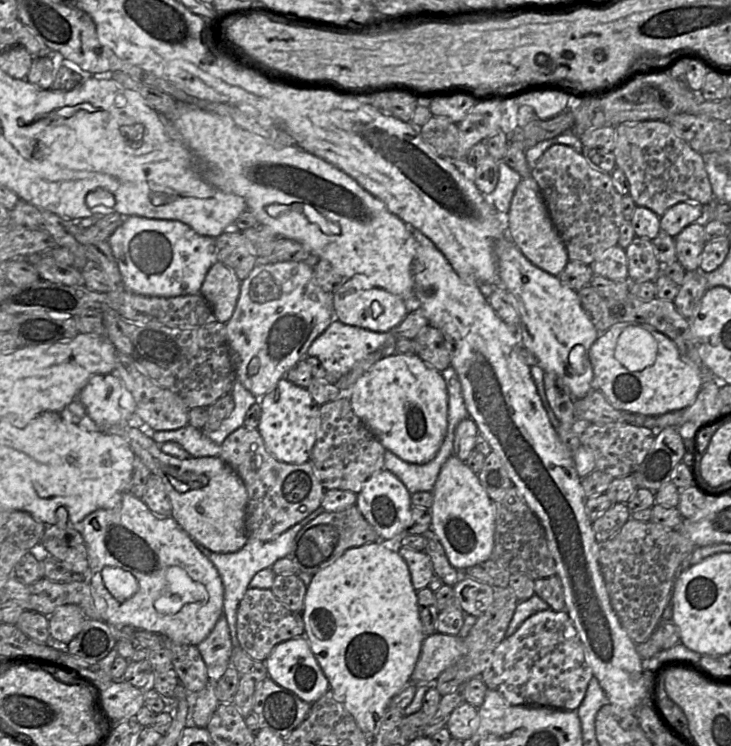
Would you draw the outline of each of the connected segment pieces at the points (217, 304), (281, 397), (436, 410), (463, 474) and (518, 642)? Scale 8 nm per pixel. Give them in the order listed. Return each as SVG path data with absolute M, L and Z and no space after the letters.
M221 262L208 270L200 294L210 304L217 321L226 323L232 316L240 294L241 280Z
M285 376L260 398L261 417L258 431L267 450L279 461L303 464L310 461L320 429L320 406L307 388L292 383Z
M395 353L379 360L342 395L348 396L355 415L382 446L400 459L412 464L425 464L437 454L447 433L448 391L441 372L417 354Z
M455 455L441 467L433 491L431 529L442 544L449 563L465 570L491 558L494 547L494 502L481 485L478 475Z
M551 608L528 617L509 637L495 648L480 678L489 689L497 691L511 705L542 706L561 710L574 710L585 697L593 672L587 664L582 643L567 612Z

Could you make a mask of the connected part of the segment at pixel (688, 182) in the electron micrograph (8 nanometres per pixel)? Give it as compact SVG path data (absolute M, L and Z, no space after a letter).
M666 120L628 121L619 124L615 127L613 154L616 167L623 171L629 182L628 194L635 204L651 209L659 217L680 202L706 205L715 199L706 171L705 156L677 136Z

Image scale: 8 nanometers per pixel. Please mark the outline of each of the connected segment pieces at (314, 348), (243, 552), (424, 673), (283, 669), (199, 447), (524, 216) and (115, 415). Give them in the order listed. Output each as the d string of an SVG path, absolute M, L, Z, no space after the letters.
M336 319L311 343L306 356L317 357L332 377L342 377L348 373L356 363L383 346L390 336L395 336L395 333L393 331L371 331L344 324Z
M320 506L310 515L290 527L276 538L269 541L248 540L240 550L232 553L216 553L203 546L200 542L196 540L193 541L196 548L215 566L222 579L224 588L223 613L228 623L233 647L240 647L236 633L237 609L242 597L249 588L251 580L260 570L271 568L278 559L289 556L291 550L293 549L293 543L297 533L304 525L316 518L323 511L324 509Z
M435 632L425 636L411 682L433 684L438 676L465 653L464 640L458 635Z
M305 635L280 642L264 662L268 677L309 704L317 701L330 689L328 679L318 664Z
M186 425L177 430L159 430L153 433L159 445L165 442L180 444L192 457L220 457L221 445L213 442L204 430Z
M530 175L522 178L505 217L506 234L527 259L551 275L558 276L569 261L564 242L553 225L539 186Z
M115 372L92 376L77 399L97 426L127 423L135 413L134 399Z

